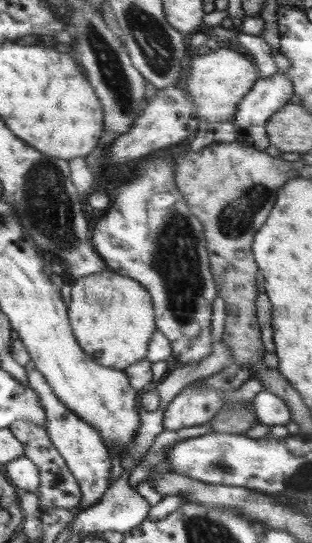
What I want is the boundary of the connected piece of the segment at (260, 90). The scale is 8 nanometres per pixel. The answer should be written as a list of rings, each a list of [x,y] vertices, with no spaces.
[[[282,72],[261,78],[241,100],[239,110],[231,120],[240,133],[246,133],[253,126],[263,126],[280,111],[293,96],[293,84]]]

